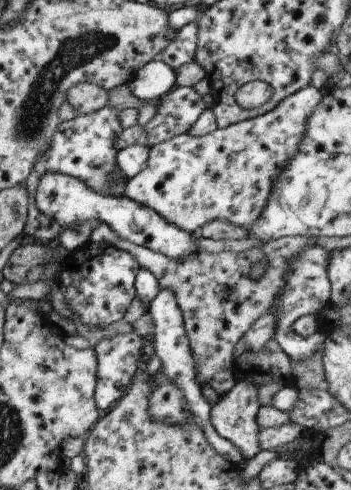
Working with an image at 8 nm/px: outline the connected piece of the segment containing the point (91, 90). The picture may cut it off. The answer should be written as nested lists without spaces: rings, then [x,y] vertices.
[[[79,82],[67,90],[65,101],[69,103],[79,115],[85,116],[101,110],[107,106],[109,94],[104,88],[95,83]]]

